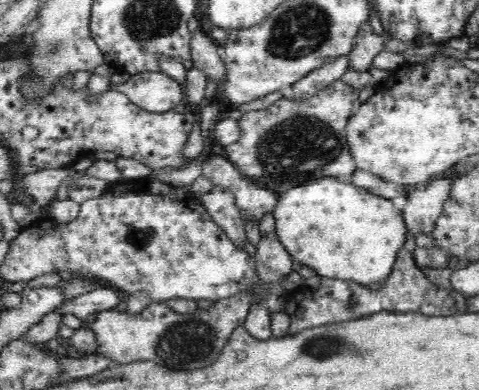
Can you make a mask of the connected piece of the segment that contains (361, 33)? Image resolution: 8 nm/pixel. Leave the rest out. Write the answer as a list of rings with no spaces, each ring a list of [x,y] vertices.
[[[370,20],[364,22],[358,30],[354,48],[350,52],[350,70],[368,72],[372,68],[374,56],[378,56],[382,48],[384,48],[384,38],[374,34],[374,30],[370,26]]]

